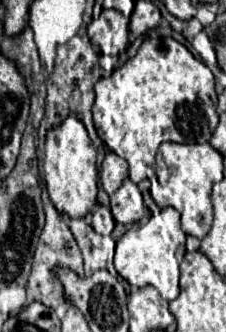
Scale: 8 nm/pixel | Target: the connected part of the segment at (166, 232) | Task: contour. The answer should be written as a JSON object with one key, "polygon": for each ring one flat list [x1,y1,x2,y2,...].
{"polygon":[[163,208,159,214,153,214,147,224,131,228,119,238,115,250,115,268,131,286,135,288,155,286,165,300,175,300,179,296,179,264,183,256,185,256,185,232,181,230,179,212,173,208]]}

